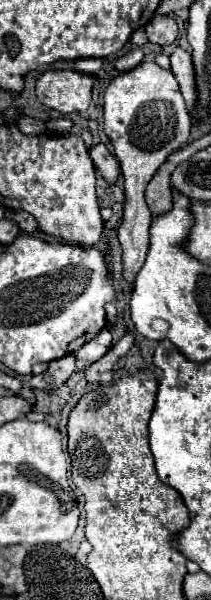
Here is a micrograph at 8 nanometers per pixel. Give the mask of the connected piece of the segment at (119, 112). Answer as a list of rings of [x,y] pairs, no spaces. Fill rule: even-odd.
[[[143,61],[135,69],[117,75],[105,89],[103,129],[111,139],[125,179],[123,223],[117,231],[123,245],[123,275],[127,281],[133,281],[137,271],[143,267],[149,247],[153,213],[145,203],[145,187],[167,157],[187,145],[191,125],[191,115],[185,109],[185,101],[173,73],[161,69],[157,63]]]

